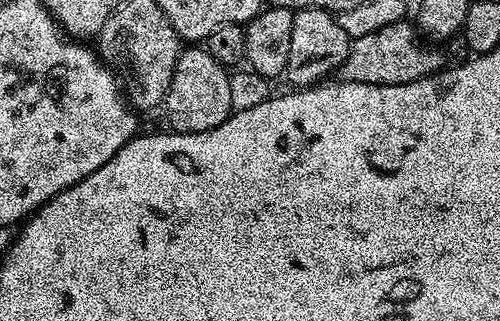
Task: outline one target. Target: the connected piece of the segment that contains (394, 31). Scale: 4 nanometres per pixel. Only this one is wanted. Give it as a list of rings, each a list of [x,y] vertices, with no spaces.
[[[404,21],[385,25],[385,29],[377,29],[377,33],[365,33],[365,37],[352,39],[347,59],[339,66],[338,78],[344,83],[405,85],[409,81],[435,74],[444,66],[442,53],[426,47],[431,45],[424,42],[420,32],[409,24],[410,22]]]

